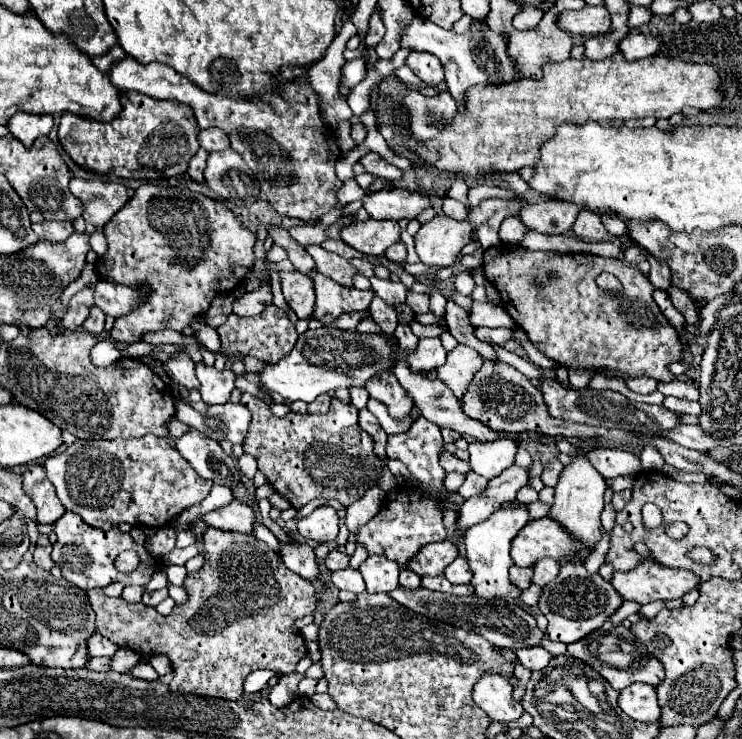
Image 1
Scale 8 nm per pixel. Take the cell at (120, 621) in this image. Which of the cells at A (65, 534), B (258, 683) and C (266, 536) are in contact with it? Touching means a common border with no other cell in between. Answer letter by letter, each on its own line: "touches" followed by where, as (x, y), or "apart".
A: touches (95, 587)
B: touches (253, 671)
C: touches (266, 543)

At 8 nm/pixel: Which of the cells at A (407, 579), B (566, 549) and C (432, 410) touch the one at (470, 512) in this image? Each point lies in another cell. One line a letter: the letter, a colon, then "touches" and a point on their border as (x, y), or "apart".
A: apart
B: apart
C: apart

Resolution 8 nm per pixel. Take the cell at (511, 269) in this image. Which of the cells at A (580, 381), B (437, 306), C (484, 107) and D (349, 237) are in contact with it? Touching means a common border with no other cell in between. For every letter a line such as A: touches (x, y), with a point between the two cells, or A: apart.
A: touches (582, 369)
B: apart
C: apart
D: apart

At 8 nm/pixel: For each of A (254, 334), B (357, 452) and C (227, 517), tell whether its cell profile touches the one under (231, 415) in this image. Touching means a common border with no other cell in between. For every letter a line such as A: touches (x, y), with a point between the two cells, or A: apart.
A: apart
B: touches (249, 422)
C: apart

